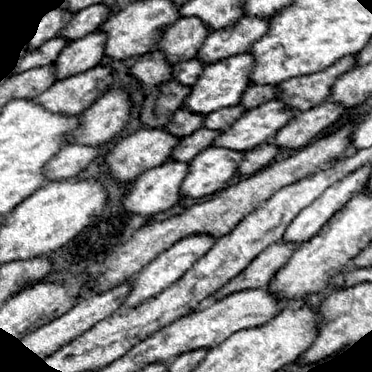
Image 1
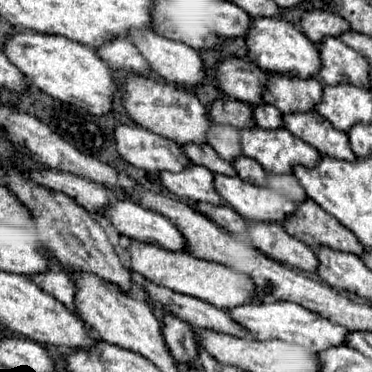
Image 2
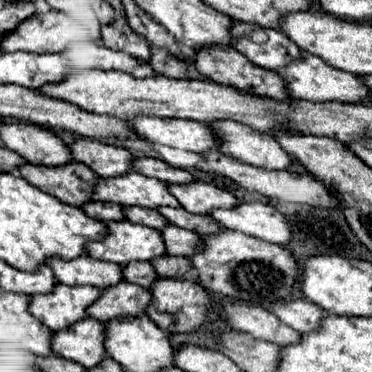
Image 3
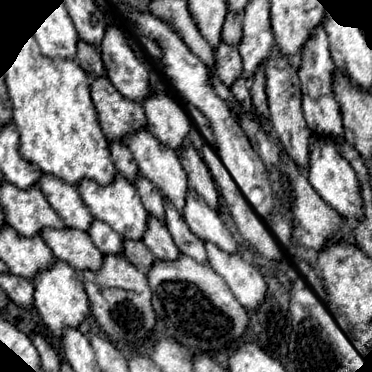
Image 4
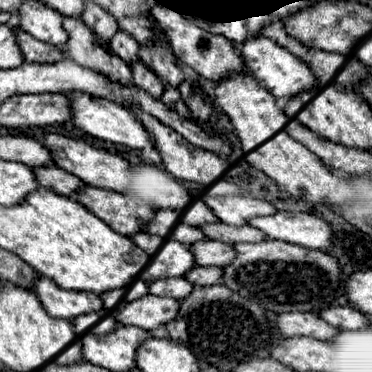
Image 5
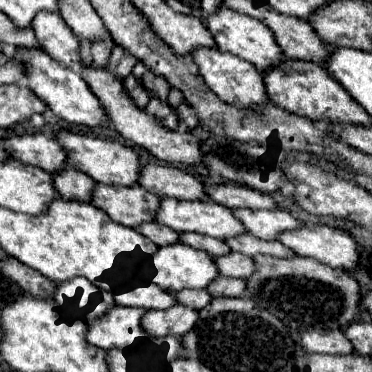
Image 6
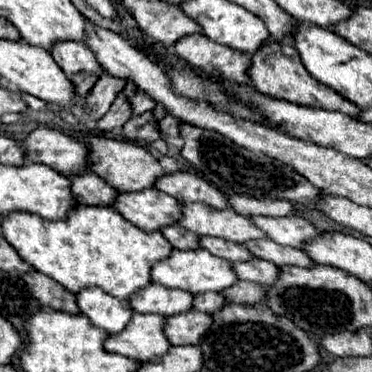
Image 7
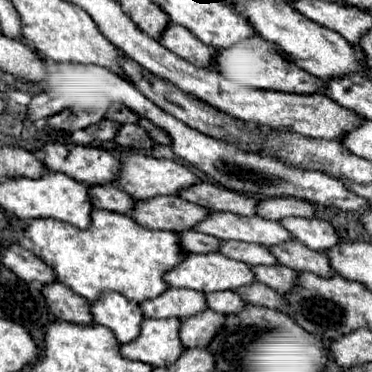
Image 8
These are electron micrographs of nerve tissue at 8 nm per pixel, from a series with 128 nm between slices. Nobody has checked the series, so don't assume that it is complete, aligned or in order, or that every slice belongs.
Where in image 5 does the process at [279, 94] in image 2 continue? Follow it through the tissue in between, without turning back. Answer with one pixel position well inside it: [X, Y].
[151, 312]

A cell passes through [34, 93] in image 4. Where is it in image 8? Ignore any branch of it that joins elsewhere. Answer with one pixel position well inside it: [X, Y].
[115, 253]

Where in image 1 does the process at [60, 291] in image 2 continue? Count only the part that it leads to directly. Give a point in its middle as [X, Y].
[178, 368]

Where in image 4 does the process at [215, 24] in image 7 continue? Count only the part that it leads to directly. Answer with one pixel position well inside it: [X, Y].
[333, 178]

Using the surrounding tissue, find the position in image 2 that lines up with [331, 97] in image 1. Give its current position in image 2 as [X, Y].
[336, 265]

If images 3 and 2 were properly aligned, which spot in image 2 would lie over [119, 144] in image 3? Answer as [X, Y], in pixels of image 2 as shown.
[238, 240]

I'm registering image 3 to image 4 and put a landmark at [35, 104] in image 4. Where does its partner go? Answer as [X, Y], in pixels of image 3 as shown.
[17, 238]

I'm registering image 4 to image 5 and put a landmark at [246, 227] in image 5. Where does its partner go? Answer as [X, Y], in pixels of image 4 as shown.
[212, 263]

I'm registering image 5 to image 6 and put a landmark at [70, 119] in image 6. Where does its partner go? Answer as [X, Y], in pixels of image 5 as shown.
[77, 127]

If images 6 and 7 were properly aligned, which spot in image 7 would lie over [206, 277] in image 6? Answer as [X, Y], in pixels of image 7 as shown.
[208, 277]

